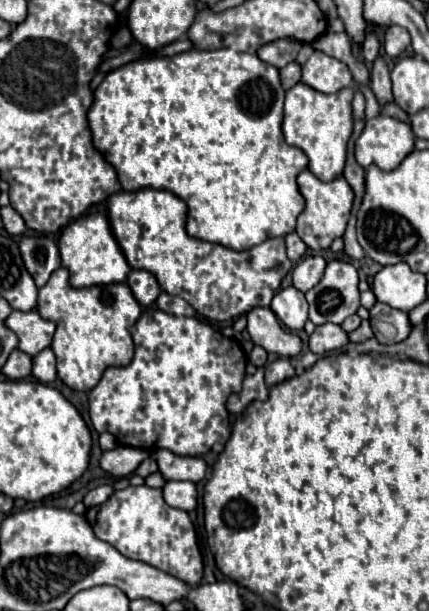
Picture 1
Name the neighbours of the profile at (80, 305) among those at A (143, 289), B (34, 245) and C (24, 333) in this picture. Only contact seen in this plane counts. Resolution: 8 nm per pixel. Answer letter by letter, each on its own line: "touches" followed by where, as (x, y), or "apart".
A: touches (134, 295)
B: touches (50, 275)
C: touches (50, 320)

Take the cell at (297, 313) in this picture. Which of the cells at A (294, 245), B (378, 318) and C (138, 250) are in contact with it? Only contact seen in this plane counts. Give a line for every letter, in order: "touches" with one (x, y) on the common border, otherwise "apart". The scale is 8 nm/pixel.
A: apart
B: apart
C: touches (273, 298)

